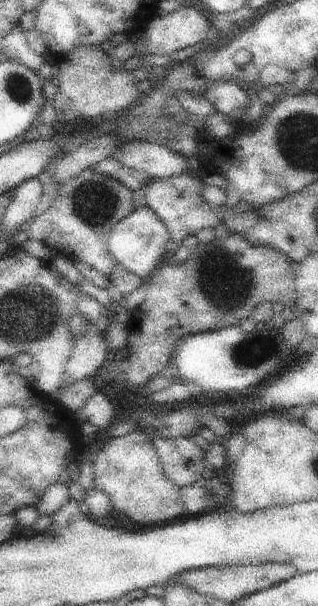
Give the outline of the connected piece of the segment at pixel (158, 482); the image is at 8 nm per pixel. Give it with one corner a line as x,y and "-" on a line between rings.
130,430
122,438
108,438
104,448
98,450
94,462
94,488
104,492
112,508
138,526
162,526
178,520
178,516
188,516
182,502
180,486
176,486
162,470
156,448
144,430

